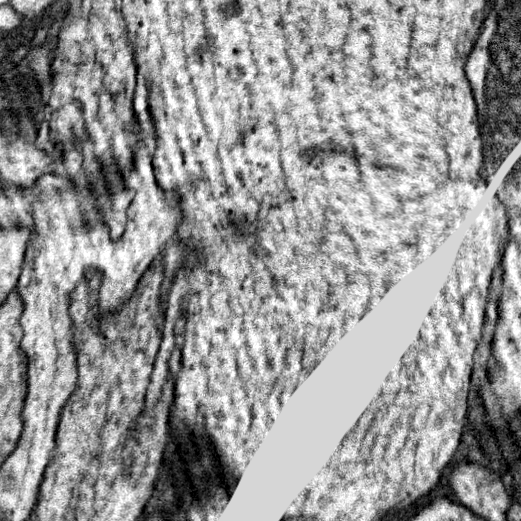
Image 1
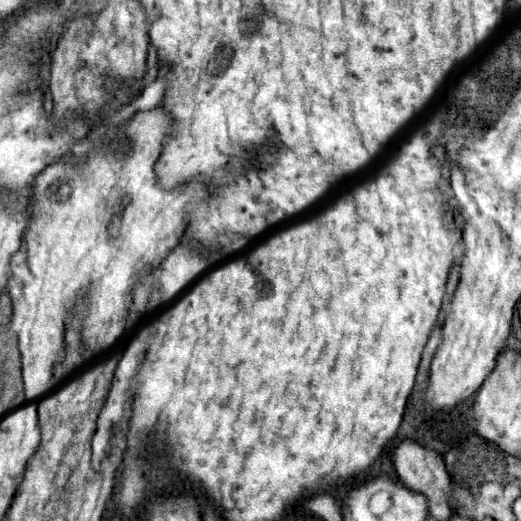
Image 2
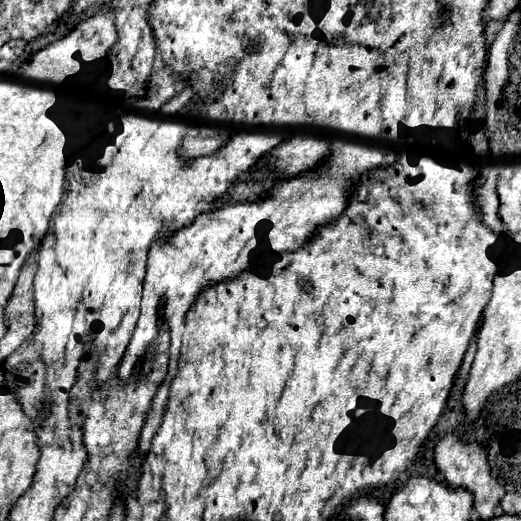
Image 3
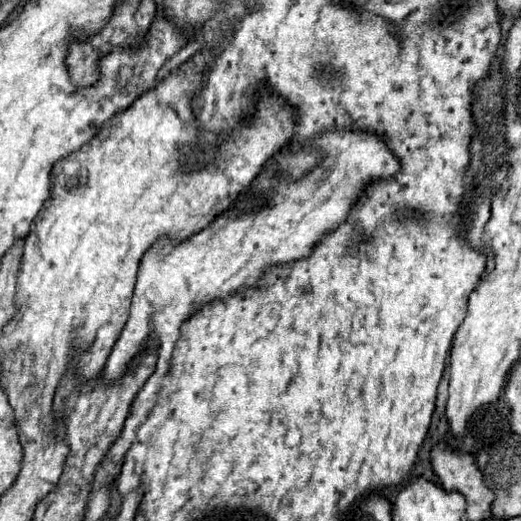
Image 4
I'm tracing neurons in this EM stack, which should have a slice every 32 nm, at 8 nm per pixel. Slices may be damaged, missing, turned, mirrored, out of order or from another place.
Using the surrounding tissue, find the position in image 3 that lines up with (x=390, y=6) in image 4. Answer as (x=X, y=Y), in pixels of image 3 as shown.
(x=380, y=35)

